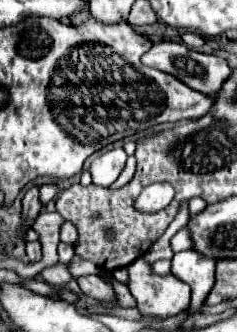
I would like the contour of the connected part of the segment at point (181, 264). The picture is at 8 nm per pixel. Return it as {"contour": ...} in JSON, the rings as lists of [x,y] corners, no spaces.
{"contour":[[[197,250],[177,252],[173,256],[171,272],[191,286],[193,298],[191,298],[189,314],[193,316],[215,284],[215,260],[199,254]]]}

